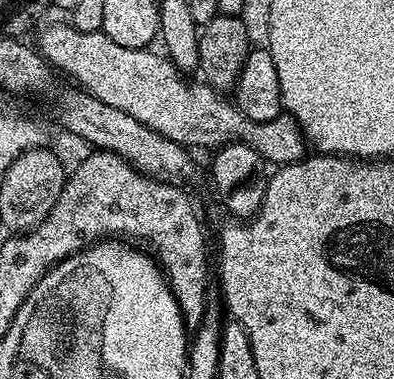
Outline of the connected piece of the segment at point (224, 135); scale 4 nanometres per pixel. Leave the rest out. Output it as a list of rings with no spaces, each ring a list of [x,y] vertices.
[[[72,24],[47,27],[38,36],[35,46],[54,71],[70,74],[84,93],[103,100],[103,104],[111,104],[111,108],[120,108],[127,116],[135,116],[141,126],[151,128],[181,146],[220,148],[231,142],[242,142],[255,148],[266,163],[278,167],[300,162],[306,157],[307,143],[301,125],[290,114],[283,112],[270,122],[251,120],[208,82],[188,82],[185,79],[188,77],[175,63],[164,53],[156,54],[156,49],[123,48],[123,44],[115,44],[115,40],[100,30],[79,32]]]

